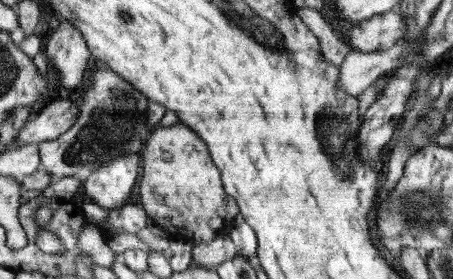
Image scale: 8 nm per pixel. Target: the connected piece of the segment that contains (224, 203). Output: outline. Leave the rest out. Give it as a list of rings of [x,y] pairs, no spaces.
[[[181,122],[169,128],[154,128],[142,150],[144,174],[137,188],[137,202],[169,237],[187,239],[192,246],[210,242],[226,233],[240,216],[236,200],[228,196],[221,182],[221,172],[212,161],[206,143]]]

